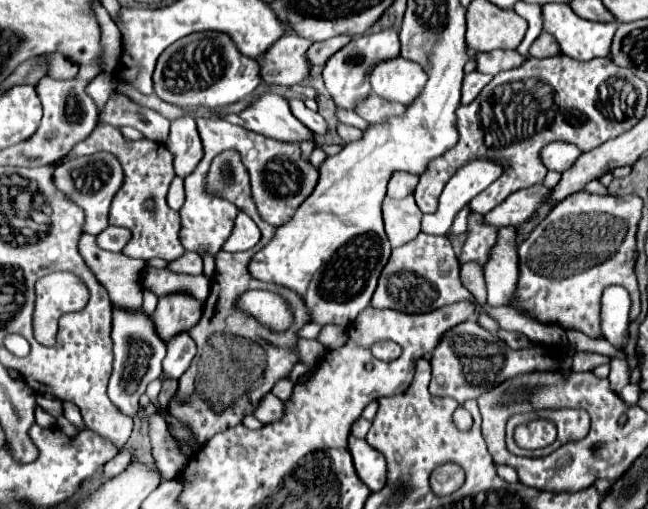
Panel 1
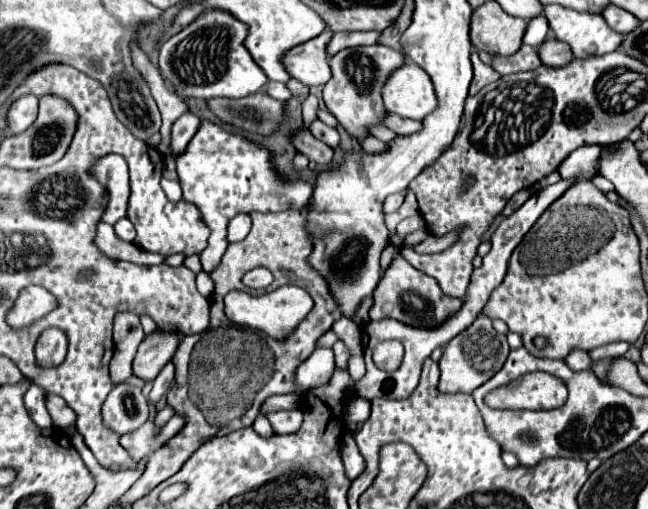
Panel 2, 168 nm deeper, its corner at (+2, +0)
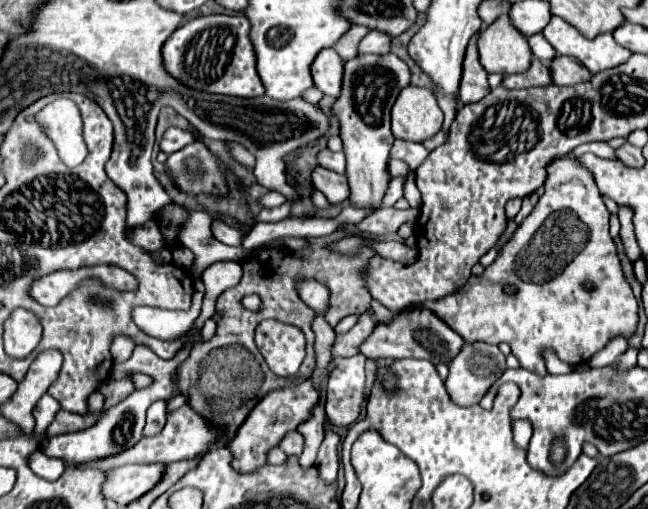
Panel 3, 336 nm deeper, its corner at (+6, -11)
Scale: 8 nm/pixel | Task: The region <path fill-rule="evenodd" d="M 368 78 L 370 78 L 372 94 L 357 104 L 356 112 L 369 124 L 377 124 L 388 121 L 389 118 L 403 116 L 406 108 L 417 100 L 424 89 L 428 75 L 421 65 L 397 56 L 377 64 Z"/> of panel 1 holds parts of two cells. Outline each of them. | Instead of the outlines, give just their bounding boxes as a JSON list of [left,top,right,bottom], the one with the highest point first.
[[368,56,428,108],[357,92,406,124]]

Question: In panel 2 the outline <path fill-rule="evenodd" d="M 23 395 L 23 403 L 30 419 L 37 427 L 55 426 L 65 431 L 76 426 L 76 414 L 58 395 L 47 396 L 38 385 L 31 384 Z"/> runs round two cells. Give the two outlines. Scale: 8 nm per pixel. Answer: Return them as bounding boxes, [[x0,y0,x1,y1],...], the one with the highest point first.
[[23,384,52,428],[47,395,76,431]]

